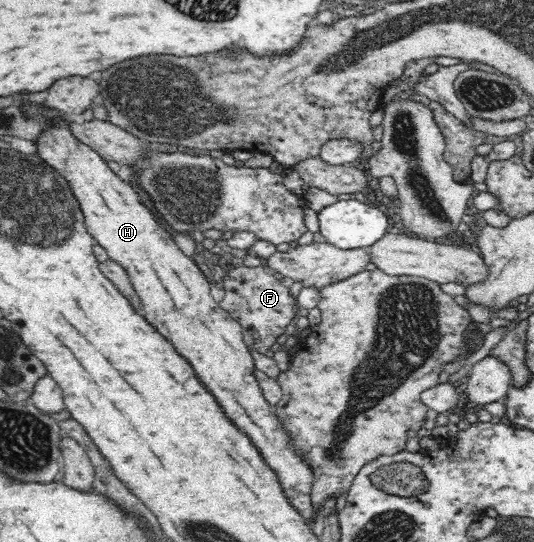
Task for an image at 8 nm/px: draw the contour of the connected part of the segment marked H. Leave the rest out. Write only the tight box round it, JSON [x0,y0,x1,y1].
[17,93,313,519]

